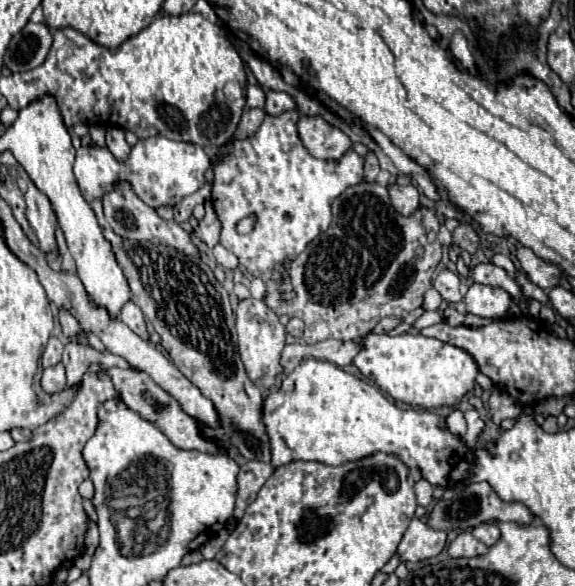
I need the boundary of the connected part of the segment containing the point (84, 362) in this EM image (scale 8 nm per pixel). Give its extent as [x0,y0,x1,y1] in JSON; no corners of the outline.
[62,339,131,385]

